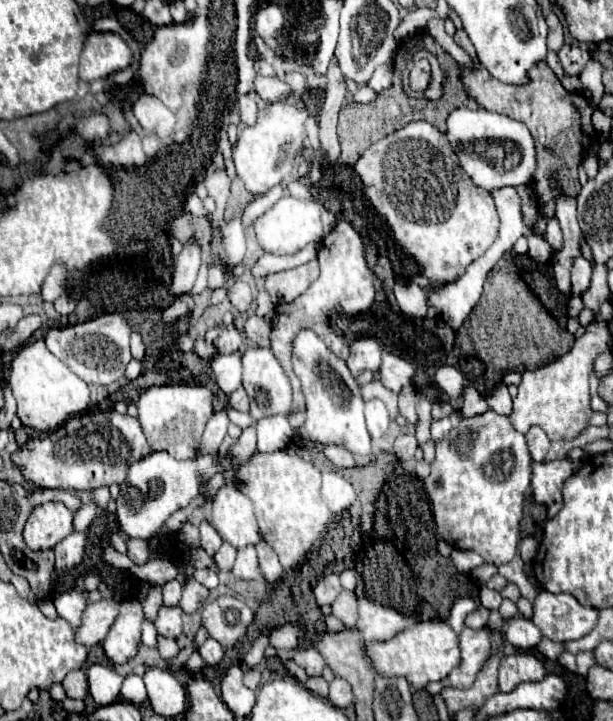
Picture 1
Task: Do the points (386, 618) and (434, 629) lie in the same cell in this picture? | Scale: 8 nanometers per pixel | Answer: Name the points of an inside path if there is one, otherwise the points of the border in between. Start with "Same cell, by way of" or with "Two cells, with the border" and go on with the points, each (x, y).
Two cells, with the border (364, 641), (378, 642), (390, 640), (416, 621)

